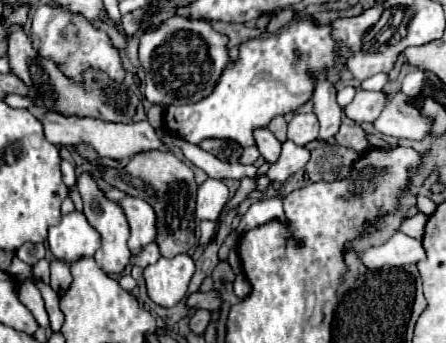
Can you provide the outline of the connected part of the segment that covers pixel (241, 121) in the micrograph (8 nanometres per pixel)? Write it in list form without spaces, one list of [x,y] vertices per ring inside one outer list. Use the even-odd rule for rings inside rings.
[[[301,19],[271,37],[253,37],[239,45],[239,57],[231,61],[219,77],[211,95],[199,103],[167,107],[165,127],[181,139],[199,145],[203,139],[231,139],[241,147],[255,145],[253,131],[267,127],[273,117],[295,113],[315,91],[315,77],[325,75],[333,85],[339,81],[339,59],[349,59],[351,49],[333,39],[331,23],[315,25]]]

